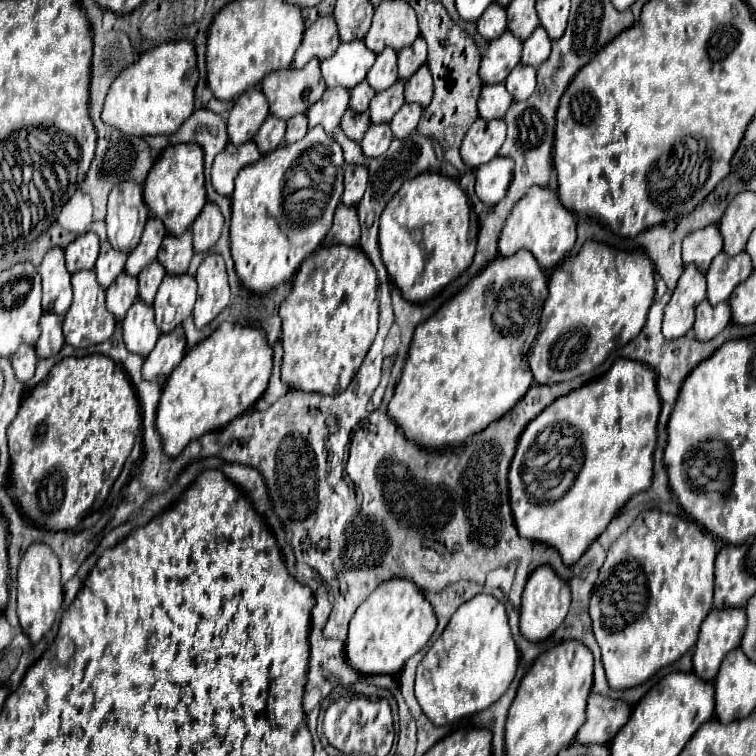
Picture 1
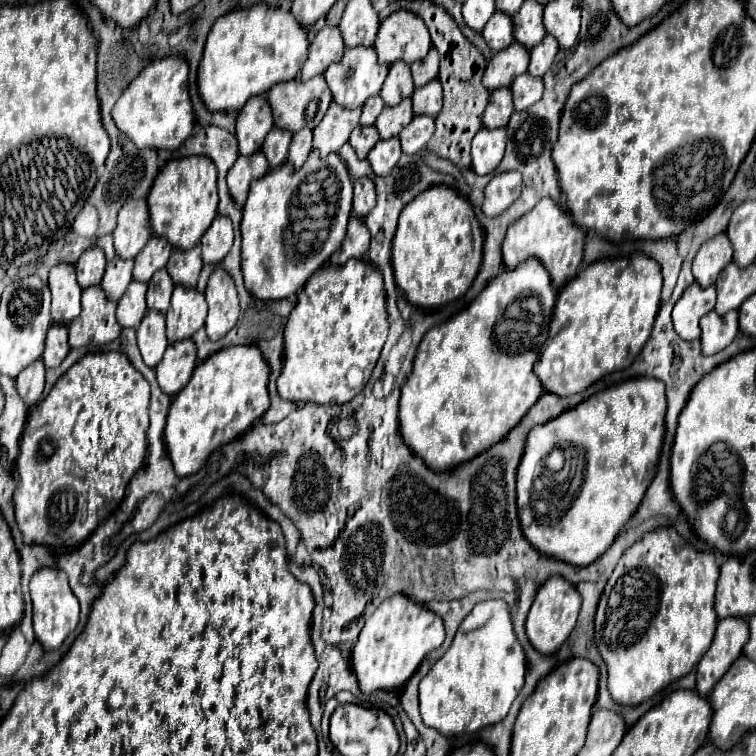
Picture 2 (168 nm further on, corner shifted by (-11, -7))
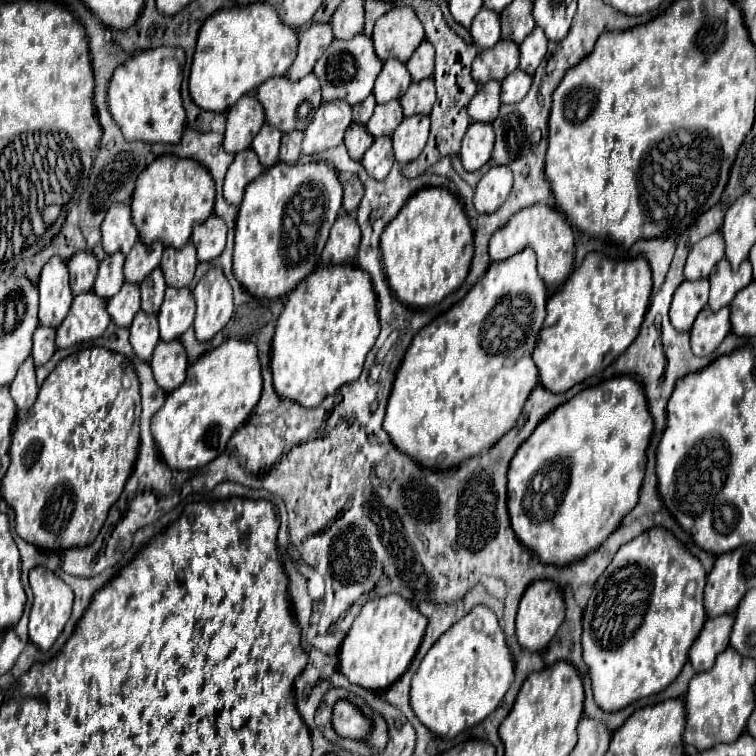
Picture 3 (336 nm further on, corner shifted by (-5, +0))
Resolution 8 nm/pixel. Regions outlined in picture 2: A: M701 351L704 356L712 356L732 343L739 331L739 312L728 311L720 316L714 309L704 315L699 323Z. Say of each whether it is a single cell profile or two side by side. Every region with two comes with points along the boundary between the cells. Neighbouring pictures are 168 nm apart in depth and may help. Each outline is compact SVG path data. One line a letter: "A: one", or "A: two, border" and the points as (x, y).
A: one

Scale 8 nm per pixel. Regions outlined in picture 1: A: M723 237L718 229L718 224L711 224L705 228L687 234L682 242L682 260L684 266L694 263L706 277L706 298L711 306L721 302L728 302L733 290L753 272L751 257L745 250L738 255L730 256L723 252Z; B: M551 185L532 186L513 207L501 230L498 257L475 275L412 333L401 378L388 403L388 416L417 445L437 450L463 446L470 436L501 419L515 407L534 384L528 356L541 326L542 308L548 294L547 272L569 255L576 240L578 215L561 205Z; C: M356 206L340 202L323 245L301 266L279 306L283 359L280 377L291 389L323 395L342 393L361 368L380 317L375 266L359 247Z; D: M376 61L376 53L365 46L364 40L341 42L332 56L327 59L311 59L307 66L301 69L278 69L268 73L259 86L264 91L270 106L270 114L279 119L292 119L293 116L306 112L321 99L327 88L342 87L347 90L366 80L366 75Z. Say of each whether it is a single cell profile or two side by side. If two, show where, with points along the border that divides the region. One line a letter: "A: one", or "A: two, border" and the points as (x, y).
A: two, border (722, 252), (718, 253), (711, 260), (705, 274)
B: two, border (498, 256), (508, 256), (521, 248), (526, 248), (538, 264), (547, 271)
C: two, border (323, 245), (332, 243), (356, 245)
D: two, border (320, 60), (319, 70), (327, 87)

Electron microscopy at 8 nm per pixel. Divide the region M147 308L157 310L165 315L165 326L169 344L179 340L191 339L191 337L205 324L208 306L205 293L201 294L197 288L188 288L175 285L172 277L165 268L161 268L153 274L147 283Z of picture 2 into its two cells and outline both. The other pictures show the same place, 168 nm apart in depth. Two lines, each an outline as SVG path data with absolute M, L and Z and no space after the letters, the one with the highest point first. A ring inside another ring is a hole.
M165 268L158 270L147 283L147 308L166 315L174 288L174 281Z
M175 285L171 296L169 311L165 315L165 326L169 344L179 340L191 339L191 337L205 324L208 313L208 306L205 300L205 293L201 294L197 288L188 288L182 285Z

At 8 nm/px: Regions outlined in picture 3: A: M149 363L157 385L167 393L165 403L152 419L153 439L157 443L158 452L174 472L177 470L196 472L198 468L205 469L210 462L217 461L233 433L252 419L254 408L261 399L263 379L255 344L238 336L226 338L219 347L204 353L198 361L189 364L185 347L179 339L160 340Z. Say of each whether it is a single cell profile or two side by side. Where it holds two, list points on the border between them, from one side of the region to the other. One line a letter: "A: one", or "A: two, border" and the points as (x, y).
A: two, border (189, 364), (186, 368), (185, 379), (176, 388), (167, 393)

